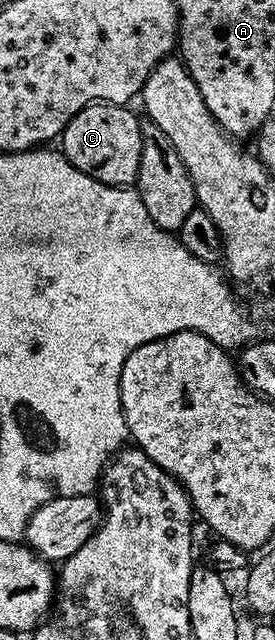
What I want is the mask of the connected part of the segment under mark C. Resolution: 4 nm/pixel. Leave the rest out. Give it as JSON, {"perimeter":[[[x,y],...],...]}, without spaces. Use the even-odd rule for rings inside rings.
{"perimeter":[[[97,102],[87,104],[66,125],[62,133],[64,157],[78,170],[90,174],[98,182],[112,188],[127,188],[135,185],[140,178],[142,162],[141,117],[123,104]]]}

